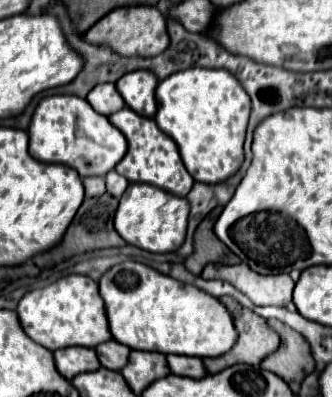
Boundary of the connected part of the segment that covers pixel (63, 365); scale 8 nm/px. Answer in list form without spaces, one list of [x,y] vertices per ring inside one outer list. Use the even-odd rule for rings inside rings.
[[[66,347],[54,353],[56,367],[66,379],[74,379],[78,373],[88,373],[100,369],[100,361],[94,349],[86,347]]]

